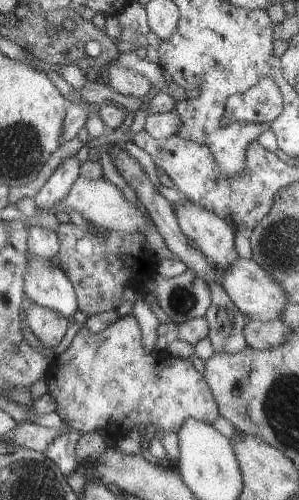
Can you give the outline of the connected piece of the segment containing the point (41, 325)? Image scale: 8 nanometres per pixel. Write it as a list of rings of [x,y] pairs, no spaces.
[[[35,303],[26,310],[26,324],[38,343],[48,349],[55,349],[62,342],[68,328],[66,318]]]

